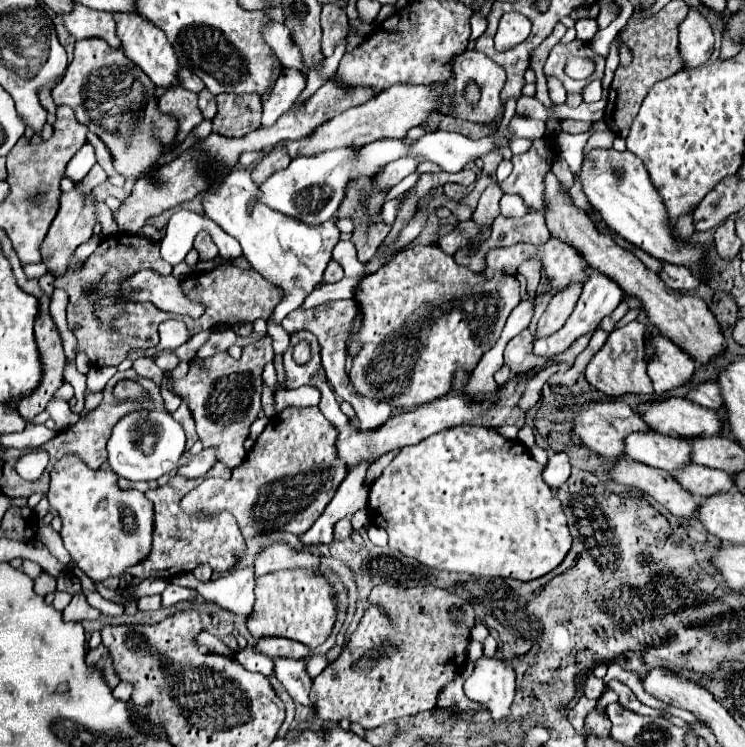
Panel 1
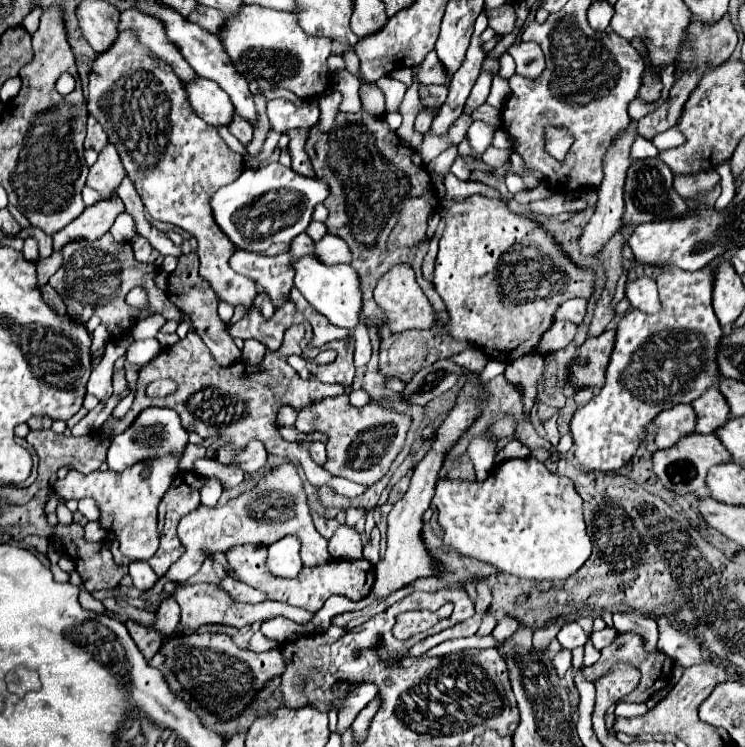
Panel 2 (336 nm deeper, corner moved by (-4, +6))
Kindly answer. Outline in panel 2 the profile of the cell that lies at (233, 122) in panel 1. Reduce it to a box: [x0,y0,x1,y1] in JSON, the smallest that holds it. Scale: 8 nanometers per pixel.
[229,115,253,145]

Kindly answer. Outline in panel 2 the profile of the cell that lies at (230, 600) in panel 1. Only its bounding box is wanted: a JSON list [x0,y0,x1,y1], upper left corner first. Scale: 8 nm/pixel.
[267,535,303,577]

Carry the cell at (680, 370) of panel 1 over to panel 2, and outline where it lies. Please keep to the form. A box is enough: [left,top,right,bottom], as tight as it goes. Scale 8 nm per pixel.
[693,387,729,435]

